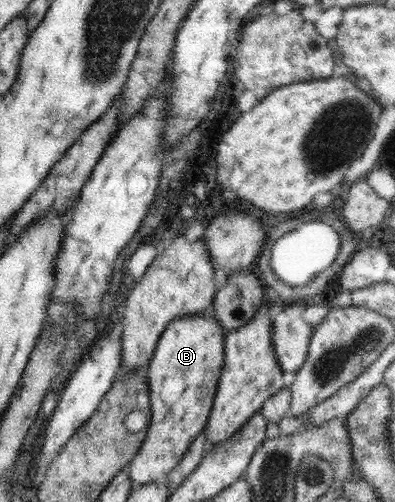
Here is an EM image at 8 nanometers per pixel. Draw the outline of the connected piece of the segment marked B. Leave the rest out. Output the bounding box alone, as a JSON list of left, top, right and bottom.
[126,312,226,486]

